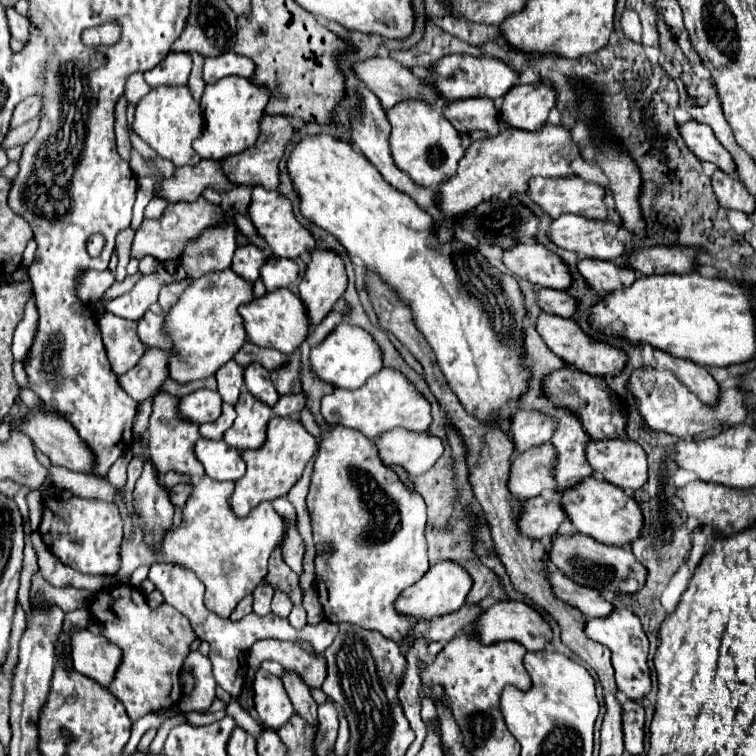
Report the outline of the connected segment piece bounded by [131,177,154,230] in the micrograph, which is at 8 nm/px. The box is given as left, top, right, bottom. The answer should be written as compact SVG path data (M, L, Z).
M150 177L138 178L138 190L136 201L133 207L133 216L131 225L135 225L137 230L144 219L144 209L150 200L154 197L154 180Z

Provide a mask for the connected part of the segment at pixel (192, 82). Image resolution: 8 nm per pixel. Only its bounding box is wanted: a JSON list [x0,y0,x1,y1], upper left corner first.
[188,54,206,102]

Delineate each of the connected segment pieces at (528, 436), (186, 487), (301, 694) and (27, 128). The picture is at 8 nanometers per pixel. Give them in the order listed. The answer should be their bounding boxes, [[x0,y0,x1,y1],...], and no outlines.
[[512,410,558,452],[170,482,194,506],[282,670,318,732],[2,114,40,148]]

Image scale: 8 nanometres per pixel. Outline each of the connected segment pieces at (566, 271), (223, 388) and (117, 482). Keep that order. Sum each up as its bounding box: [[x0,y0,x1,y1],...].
[[502,244,572,290],[216,360,244,404],[107,450,132,488]]

